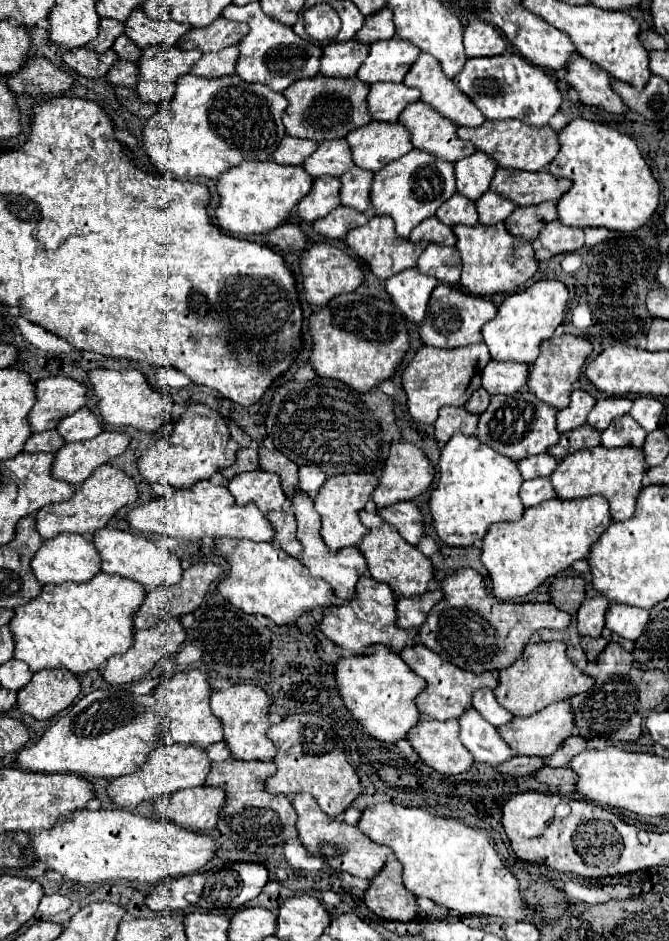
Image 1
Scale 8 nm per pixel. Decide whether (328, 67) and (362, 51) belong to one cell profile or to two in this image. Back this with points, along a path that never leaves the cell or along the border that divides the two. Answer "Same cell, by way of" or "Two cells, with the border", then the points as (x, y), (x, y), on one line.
Same cell, by way of (337, 62)

